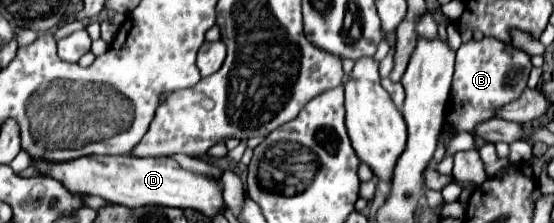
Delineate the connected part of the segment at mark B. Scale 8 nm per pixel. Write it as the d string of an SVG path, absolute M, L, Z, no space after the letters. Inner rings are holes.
M484 37L480 41L470 39L464 45L460 45L456 53L456 73L452 83L452 95L450 95L450 109L444 119L444 127L440 131L440 141L448 147L452 137L458 131L474 133L476 125L496 117L496 111L504 105L516 101L520 93L526 89L528 75L532 71L530 55L516 49L516 61L512 61L514 47L496 39L496 37Z

